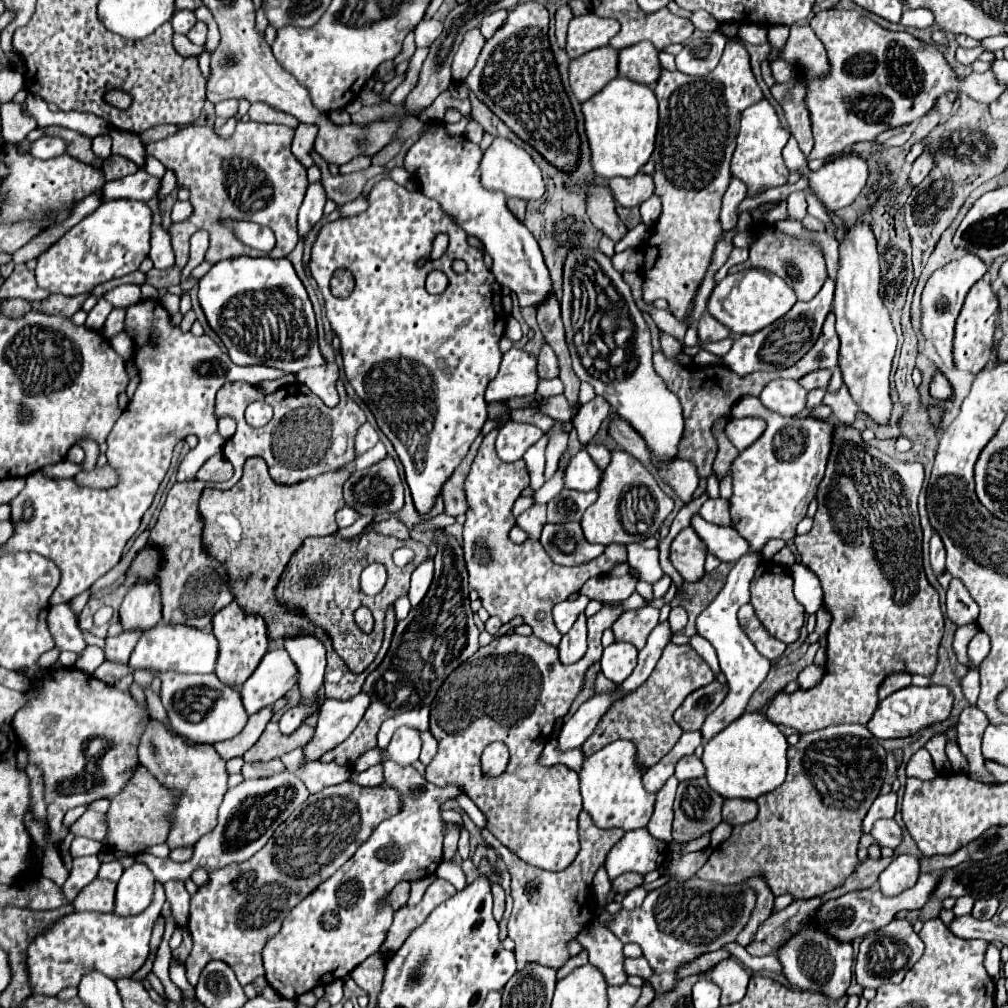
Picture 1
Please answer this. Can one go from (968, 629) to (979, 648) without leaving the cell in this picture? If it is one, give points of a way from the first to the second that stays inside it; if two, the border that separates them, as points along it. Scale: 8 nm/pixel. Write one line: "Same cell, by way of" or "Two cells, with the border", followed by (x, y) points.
Two cells, with the border (980, 629), (979, 632), (975, 634), (975, 637), (971, 640), (971, 643), (968, 647), (968, 655), (971, 659), (971, 662), (976, 665), (980, 665)

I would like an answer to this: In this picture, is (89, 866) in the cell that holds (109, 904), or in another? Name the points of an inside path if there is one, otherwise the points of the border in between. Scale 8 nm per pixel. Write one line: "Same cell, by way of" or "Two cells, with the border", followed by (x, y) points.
Two cells, with the border (71, 905), (73, 900), (79, 895), (79, 892), (98, 877)

